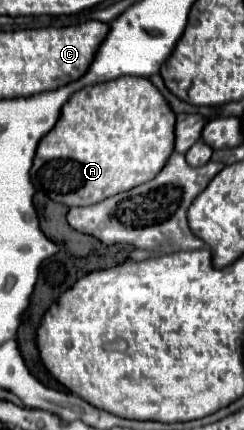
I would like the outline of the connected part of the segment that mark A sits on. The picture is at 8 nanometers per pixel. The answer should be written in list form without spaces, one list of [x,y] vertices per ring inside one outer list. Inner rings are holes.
[[[122,76],[118,80],[82,88],[66,100],[58,124],[54,124],[54,128],[42,138],[42,144],[38,144],[38,152],[34,154],[34,164],[30,168],[30,180],[36,190],[60,204],[96,204],[108,196],[124,192],[126,188],[152,180],[162,170],[174,150],[174,120],[176,114],[146,78]]]

